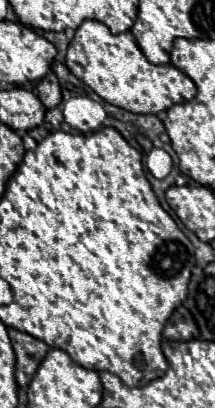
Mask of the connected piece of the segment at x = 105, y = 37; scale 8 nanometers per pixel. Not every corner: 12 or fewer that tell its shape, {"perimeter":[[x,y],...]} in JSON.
{"perimeter":[[83,21],[65,65],[101,99],[159,113],[197,95],[135,37]]}

